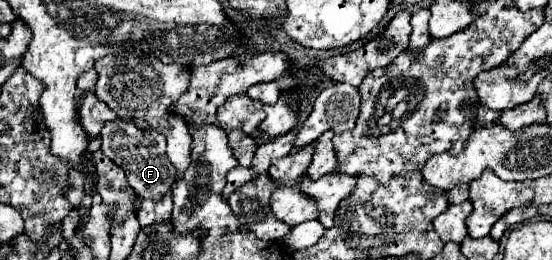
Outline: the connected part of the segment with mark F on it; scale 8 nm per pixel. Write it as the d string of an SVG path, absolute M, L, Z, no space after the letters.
M117 119L117 121L107 123L103 127L101 139L103 139L101 151L125 171L125 177L127 177L129 185L137 191L139 197L159 201L171 191L171 185L175 183L177 171L165 155L165 139L163 139L161 133L157 133L151 127L141 129L133 121Z

